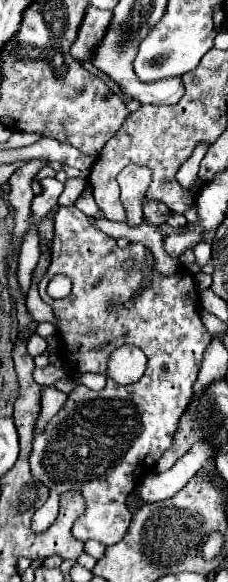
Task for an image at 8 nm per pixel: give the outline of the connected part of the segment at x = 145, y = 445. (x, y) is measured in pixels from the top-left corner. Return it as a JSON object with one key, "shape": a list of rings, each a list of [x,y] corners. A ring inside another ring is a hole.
{"shape":[[[60,207],[56,211],[52,263],[48,271],[44,273],[44,277],[40,279],[38,291],[42,301],[46,301],[54,309],[60,321],[58,331],[68,347],[68,361],[78,371],[76,381],[86,371],[106,375],[110,353],[122,345],[140,347],[144,355],[148,357],[148,365],[142,379],[132,385],[120,385],[110,377],[106,377],[106,387],[102,391],[90,391],[84,385],[78,385],[70,393],[60,413],[46,425],[46,431],[44,433],[34,431],[34,447],[30,455],[32,475],[36,475],[36,479],[40,479],[50,489],[48,501],[32,517],[34,533],[46,531],[56,521],[60,493],[76,489],[76,491],[82,491],[86,499],[86,513],[80,519],[76,519],[72,527],[72,533],[76,535],[76,539],[82,543],[94,539],[104,545],[114,545],[122,541],[132,519],[126,507],[126,497],[136,487],[136,483],[146,473],[146,469],[150,469],[152,463],[156,465],[160,455],[172,445],[172,435],[178,427],[178,419],[192,397],[192,385],[198,377],[202,353],[212,339],[212,335],[204,329],[198,315],[198,293],[196,293],[194,277],[172,275],[172,277],[160,279],[154,273],[152,285],[136,299],[134,309],[126,309],[124,301],[128,301],[132,293],[138,289],[138,285],[142,283],[144,255],[146,255],[146,247],[142,243],[132,243],[130,247],[120,249],[112,237],[96,231],[90,225],[90,217],[86,217],[76,207]],[[130,259],[134,261],[134,269],[126,271],[124,263]],[[56,273],[68,275],[72,279],[72,293],[64,299],[50,299],[46,293],[46,285]]]}

